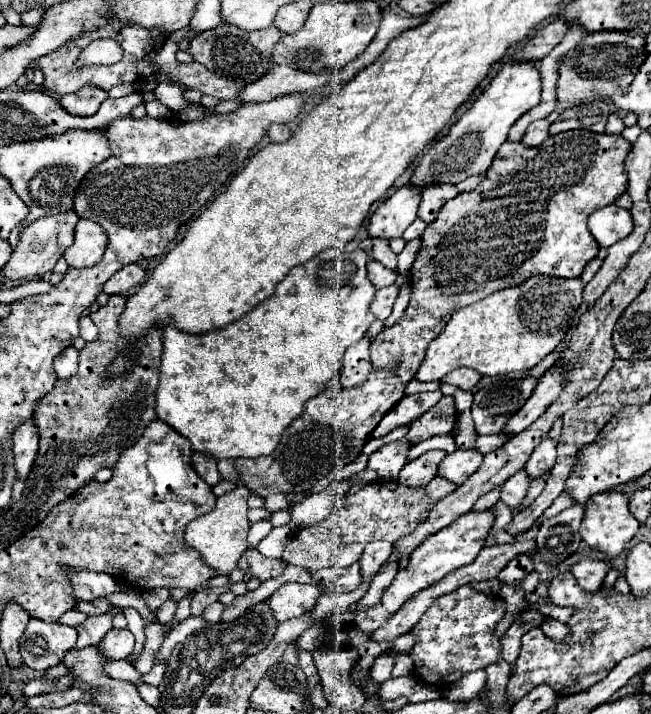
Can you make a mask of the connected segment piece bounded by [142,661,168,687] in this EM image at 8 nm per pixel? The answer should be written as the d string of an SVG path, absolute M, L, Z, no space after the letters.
M167 661L162 664L154 665L149 673L143 675L142 682L158 687L162 684L162 680L164 680L166 666L168 666Z

